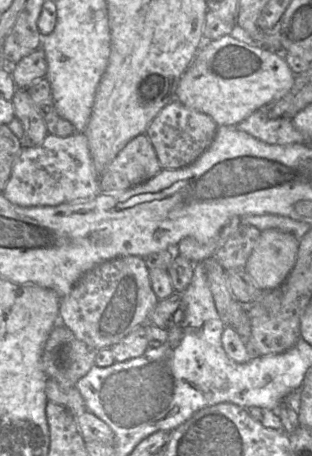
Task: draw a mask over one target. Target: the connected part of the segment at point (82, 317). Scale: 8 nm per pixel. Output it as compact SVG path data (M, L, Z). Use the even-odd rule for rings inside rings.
M121 256L87 271L60 300L59 322L95 350L110 348L136 327L147 323L158 303L143 258Z

